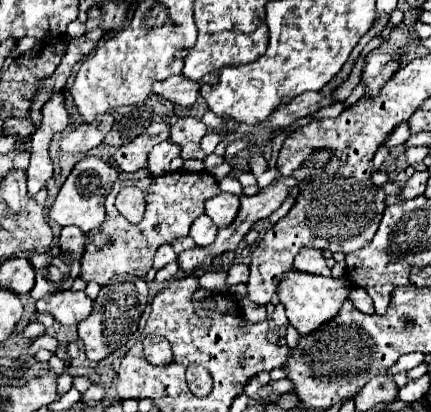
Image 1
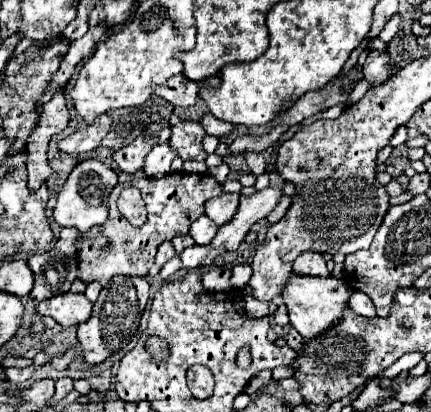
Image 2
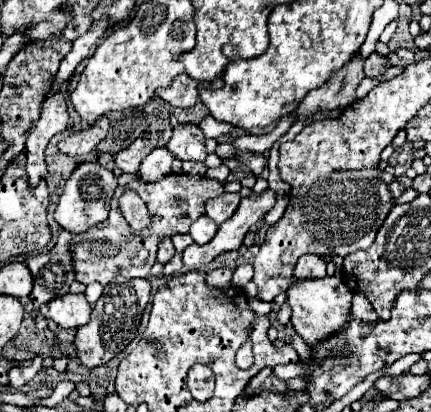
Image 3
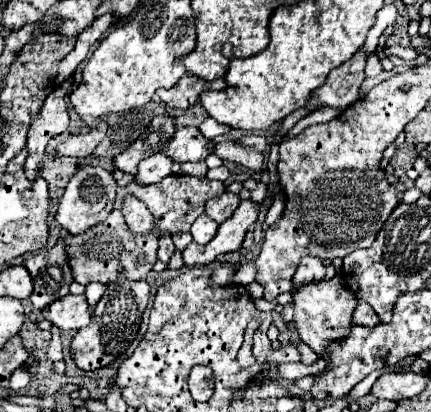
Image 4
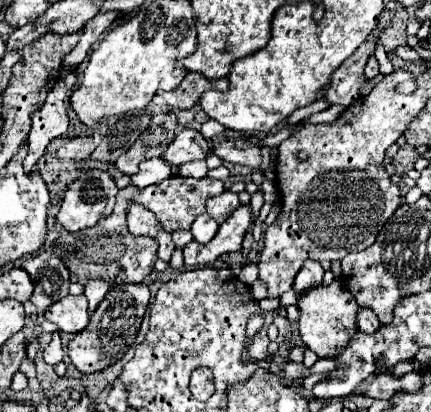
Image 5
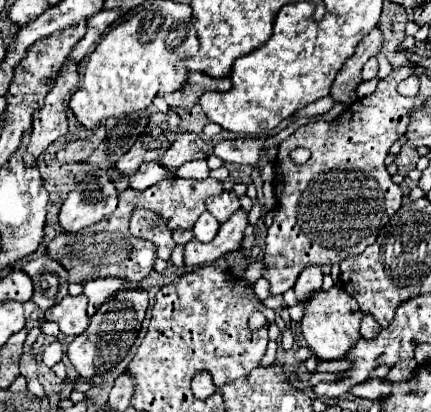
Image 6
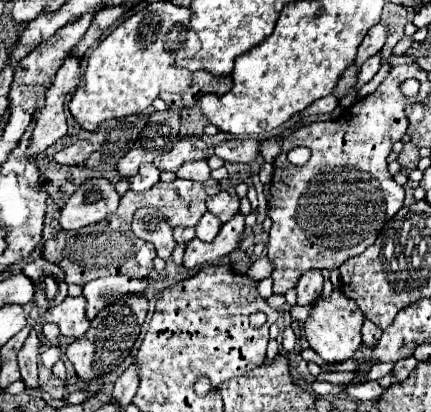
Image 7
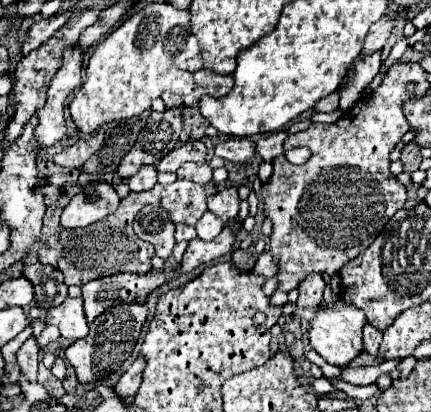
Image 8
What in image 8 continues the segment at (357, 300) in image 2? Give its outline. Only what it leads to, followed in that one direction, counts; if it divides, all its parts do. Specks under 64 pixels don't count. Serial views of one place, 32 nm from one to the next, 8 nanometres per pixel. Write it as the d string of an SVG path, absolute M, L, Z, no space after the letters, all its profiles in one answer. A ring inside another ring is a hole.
M366 324L364 326L364 348L366 348L366 352L376 356L380 340L382 340L382 332L378 332L372 324Z

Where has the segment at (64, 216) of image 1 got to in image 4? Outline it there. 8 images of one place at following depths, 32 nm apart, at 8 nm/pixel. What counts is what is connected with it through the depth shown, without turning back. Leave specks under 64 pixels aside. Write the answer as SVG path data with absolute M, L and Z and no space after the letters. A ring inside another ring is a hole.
M82 166L68 182L66 190L64 190L64 196L60 198L60 206L58 206L58 212L56 212L56 220L58 224L68 230L70 234L80 234L84 230L88 230L90 226L94 224L100 224L112 210L112 202L114 202L114 194L116 194L116 180L114 176L100 168L100 166Z

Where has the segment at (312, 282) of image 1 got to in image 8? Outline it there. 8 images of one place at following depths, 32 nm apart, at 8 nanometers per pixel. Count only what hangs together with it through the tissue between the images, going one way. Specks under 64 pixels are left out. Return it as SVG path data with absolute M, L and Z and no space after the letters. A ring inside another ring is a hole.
M338 296L336 304L320 304L314 320L308 326L308 336L310 336L310 346L328 362L334 366L346 366L350 360L354 360L362 350L362 328L366 324L364 312L356 308L354 304L348 304Z

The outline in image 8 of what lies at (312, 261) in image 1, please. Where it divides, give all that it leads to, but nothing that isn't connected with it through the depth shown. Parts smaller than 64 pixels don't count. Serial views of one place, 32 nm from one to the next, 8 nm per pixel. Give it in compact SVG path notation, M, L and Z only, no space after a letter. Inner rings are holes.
M314 272L312 276L306 276L306 278L300 282L300 286L298 286L300 296L298 296L296 306L300 306L300 308L316 308L316 304L322 302L324 286L326 286L326 282L322 280L320 274Z

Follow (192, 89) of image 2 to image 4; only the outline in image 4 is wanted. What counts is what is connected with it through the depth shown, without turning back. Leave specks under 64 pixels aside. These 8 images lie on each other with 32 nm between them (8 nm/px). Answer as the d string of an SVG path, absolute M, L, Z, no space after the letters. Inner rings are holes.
M184 74L178 84L174 84L168 90L160 90L158 96L172 108L190 108L198 102L202 90L222 90L224 86L226 86L224 78L214 82L204 82L192 74Z

